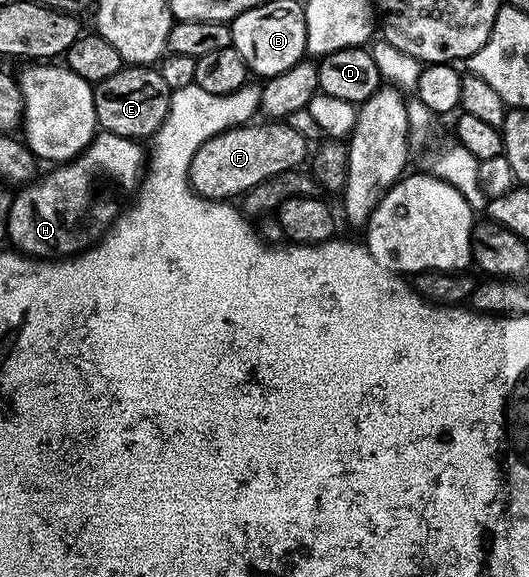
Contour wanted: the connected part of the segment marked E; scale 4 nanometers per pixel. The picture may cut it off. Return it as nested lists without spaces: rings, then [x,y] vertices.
[[[125,65],[111,79],[103,79],[94,88],[97,124],[106,133],[134,139],[152,138],[167,119],[171,90],[163,80],[160,68],[148,65]]]

